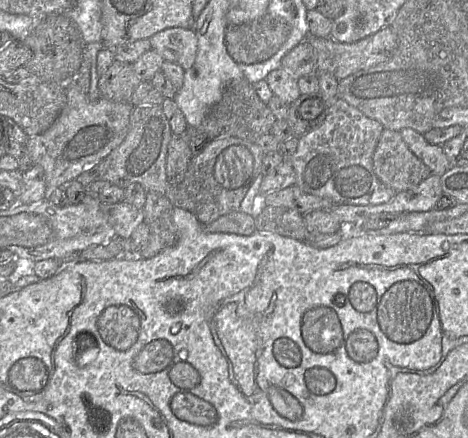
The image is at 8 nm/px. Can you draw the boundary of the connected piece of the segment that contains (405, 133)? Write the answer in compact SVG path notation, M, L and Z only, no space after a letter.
M409 128L401 130L400 133L410 151L429 167L432 175L442 176L451 168L442 145L428 143L423 134Z

